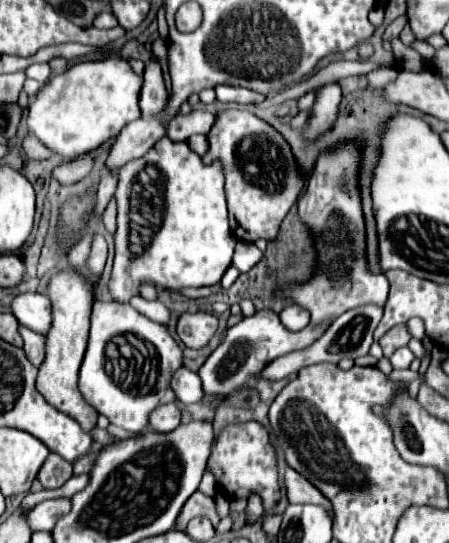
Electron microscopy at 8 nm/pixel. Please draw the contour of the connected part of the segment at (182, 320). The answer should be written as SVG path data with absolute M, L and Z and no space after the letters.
M196 311L196 313L182 313L176 323L176 333L180 341L190 349L204 347L218 329L218 317L212 313Z

